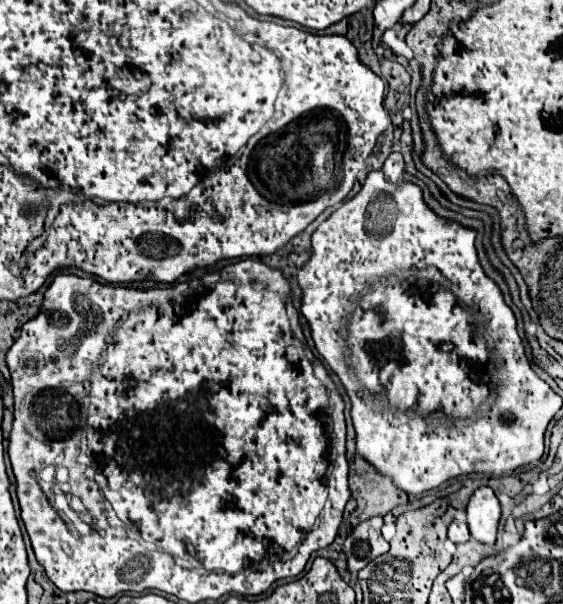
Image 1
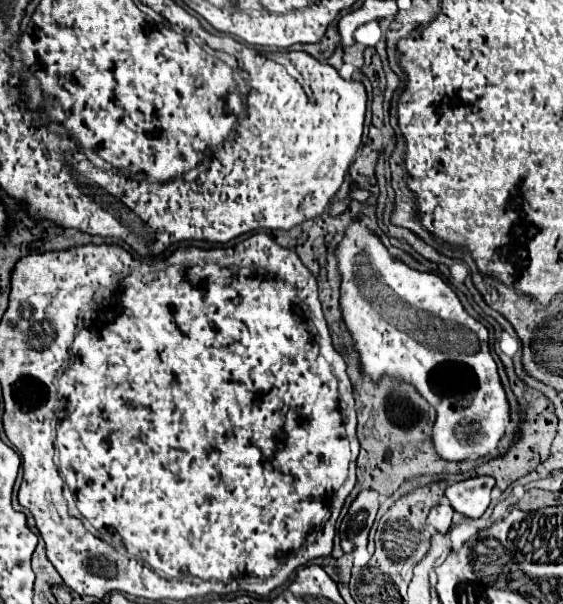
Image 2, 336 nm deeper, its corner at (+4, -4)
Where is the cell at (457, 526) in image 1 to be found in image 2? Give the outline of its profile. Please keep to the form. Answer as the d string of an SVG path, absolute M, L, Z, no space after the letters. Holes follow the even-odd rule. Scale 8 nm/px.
M444 499L440 505L436 505L430 515L428 515L428 523L442 535L448 533L448 529L452 527L452 515L454 515L454 509L450 507L450 503Z

